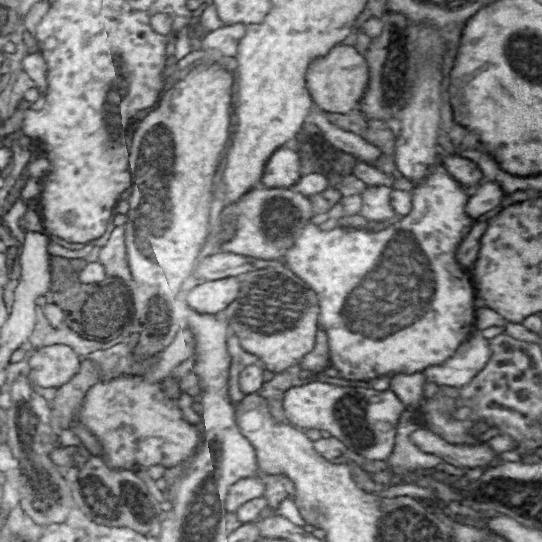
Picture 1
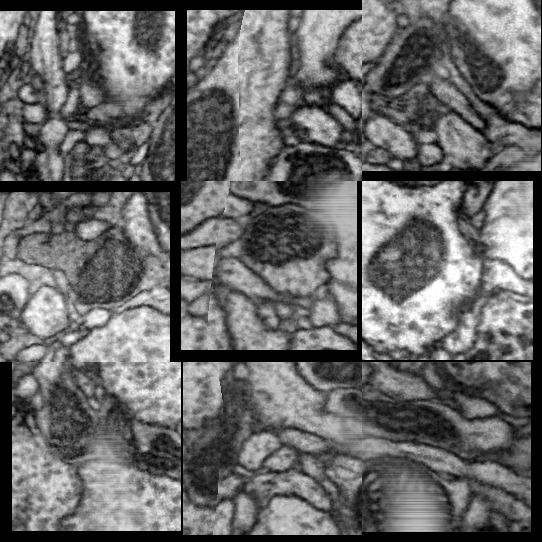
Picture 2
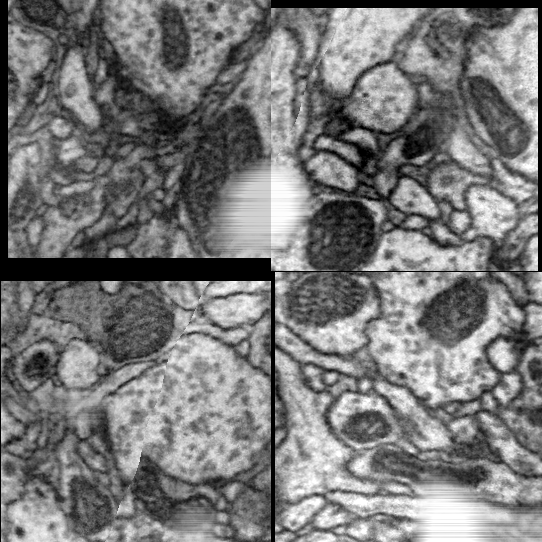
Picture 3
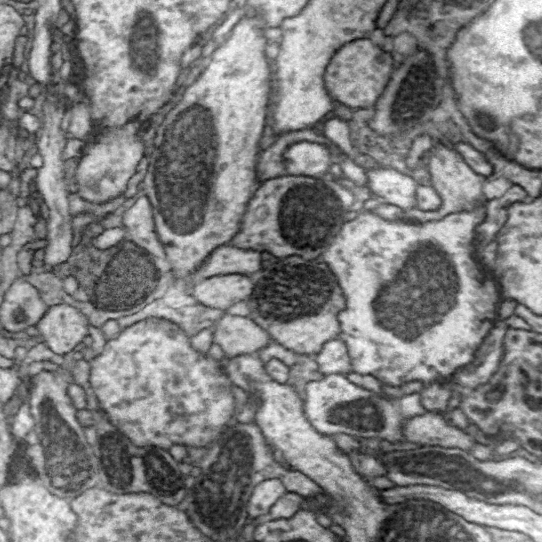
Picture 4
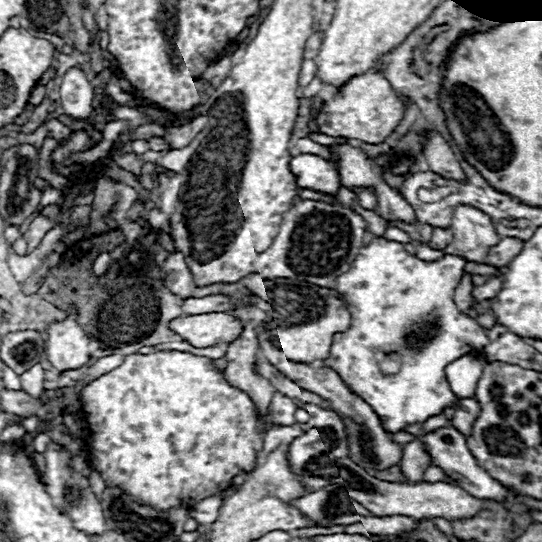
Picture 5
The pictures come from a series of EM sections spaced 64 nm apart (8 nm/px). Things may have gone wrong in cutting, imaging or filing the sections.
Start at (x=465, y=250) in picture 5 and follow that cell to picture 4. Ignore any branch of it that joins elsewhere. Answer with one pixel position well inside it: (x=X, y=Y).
(x=460, y=187)

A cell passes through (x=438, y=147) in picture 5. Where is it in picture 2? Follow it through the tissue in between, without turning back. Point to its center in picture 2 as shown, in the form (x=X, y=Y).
(x=450, y=96)

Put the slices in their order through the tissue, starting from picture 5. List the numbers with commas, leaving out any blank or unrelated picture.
5, 3, 2, 4, 1

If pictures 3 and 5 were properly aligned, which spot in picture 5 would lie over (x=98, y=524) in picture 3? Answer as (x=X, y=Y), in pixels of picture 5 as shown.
(x=79, y=510)

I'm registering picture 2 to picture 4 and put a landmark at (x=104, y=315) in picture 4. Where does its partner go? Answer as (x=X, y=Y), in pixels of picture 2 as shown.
(x=92, y=305)

